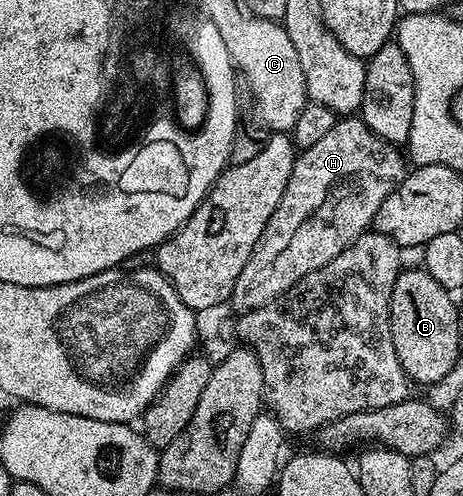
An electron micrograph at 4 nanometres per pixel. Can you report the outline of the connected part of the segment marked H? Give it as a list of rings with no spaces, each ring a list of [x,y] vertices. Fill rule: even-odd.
[[[337,119],[336,125],[319,142],[314,142],[314,146],[297,155],[282,202],[278,202],[274,214],[270,214],[270,222],[266,222],[266,230],[262,230],[262,238],[250,254],[250,262],[242,266],[242,274],[238,274],[238,282],[234,282],[230,308],[236,314],[258,310],[258,306],[266,306],[266,302],[278,298],[306,274],[318,270],[321,264],[342,254],[342,250],[353,244],[365,232],[366,226],[371,225],[378,214],[378,206],[382,206],[382,202],[386,202],[388,195],[404,180],[404,160],[406,164],[405,153],[397,145],[371,132],[363,120]]]

